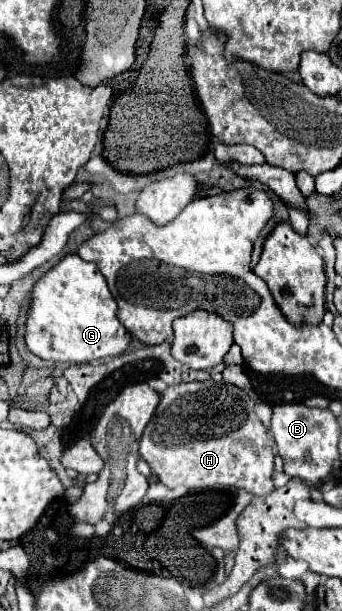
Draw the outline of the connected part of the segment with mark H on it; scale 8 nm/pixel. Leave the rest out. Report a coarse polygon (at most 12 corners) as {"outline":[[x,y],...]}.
{"outline":[[168,386],[138,452],[168,488],[268,496],[274,440],[242,388]]}

